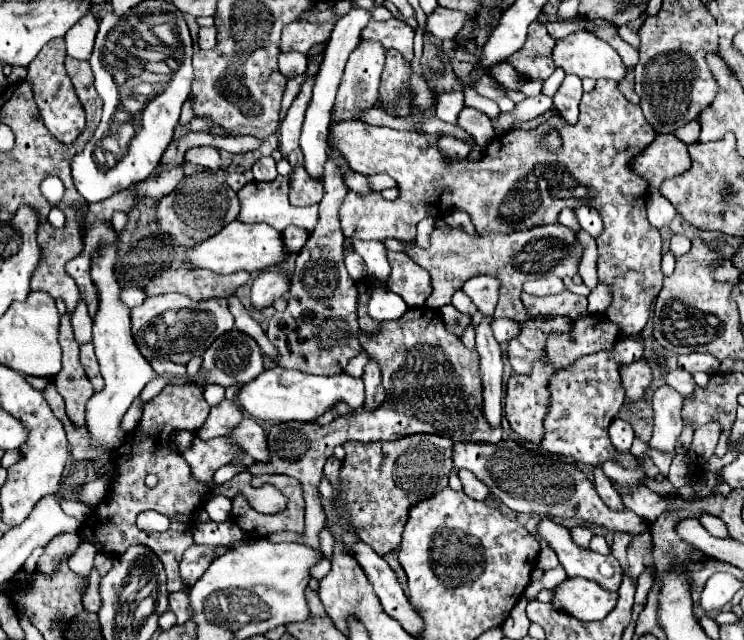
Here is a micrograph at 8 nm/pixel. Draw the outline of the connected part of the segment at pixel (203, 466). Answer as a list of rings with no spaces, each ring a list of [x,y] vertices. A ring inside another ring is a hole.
[[[198,437],[182,457],[188,461],[192,469],[192,479],[198,483],[210,483],[216,469],[230,463],[232,455],[240,451],[240,447],[228,443],[224,437],[216,437],[210,441],[200,441]]]

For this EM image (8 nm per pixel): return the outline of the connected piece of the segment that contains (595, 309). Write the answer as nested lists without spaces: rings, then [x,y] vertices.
[[[603,283],[597,285],[588,295],[588,311],[590,313],[604,313],[606,307],[610,305],[610,287]]]

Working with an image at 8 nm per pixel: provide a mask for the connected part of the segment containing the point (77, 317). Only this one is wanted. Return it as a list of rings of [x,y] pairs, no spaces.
[[[80,301],[72,313],[72,327],[78,343],[88,343],[92,339],[92,319],[88,315],[88,307],[84,301]]]

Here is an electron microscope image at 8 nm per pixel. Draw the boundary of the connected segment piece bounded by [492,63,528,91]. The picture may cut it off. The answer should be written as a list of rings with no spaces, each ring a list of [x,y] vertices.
[[[502,63],[500,67],[494,67],[492,69],[492,77],[496,77],[500,83],[504,83],[512,91],[520,91],[520,87],[528,81],[518,69],[514,69],[508,63]]]

